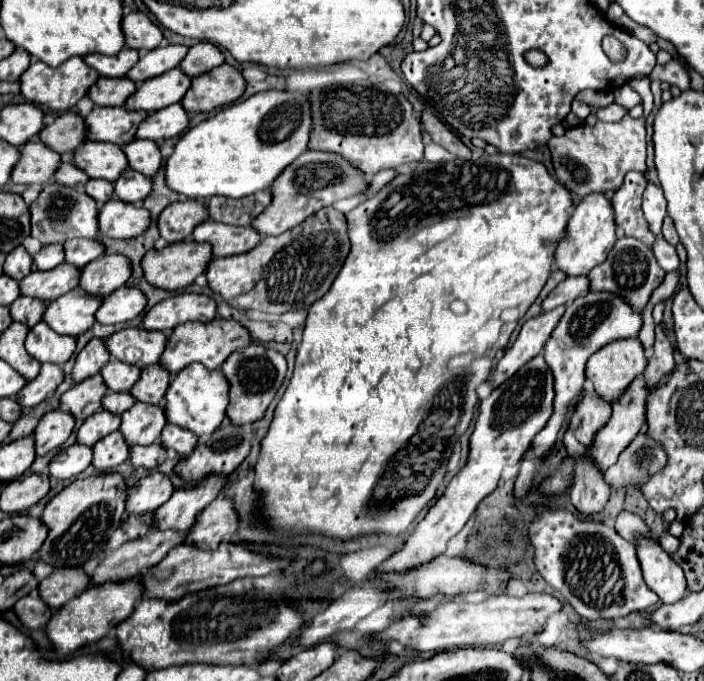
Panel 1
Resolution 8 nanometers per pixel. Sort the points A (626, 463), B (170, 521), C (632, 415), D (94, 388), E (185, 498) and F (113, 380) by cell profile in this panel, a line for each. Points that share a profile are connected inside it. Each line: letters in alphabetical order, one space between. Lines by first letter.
A
B E
C
D
F

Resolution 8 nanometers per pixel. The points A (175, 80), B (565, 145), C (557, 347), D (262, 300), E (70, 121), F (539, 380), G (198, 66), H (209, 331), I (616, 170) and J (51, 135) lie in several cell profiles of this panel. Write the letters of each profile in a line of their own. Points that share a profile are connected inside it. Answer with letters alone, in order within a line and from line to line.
A
B I
C
D
E J
F
G
H

